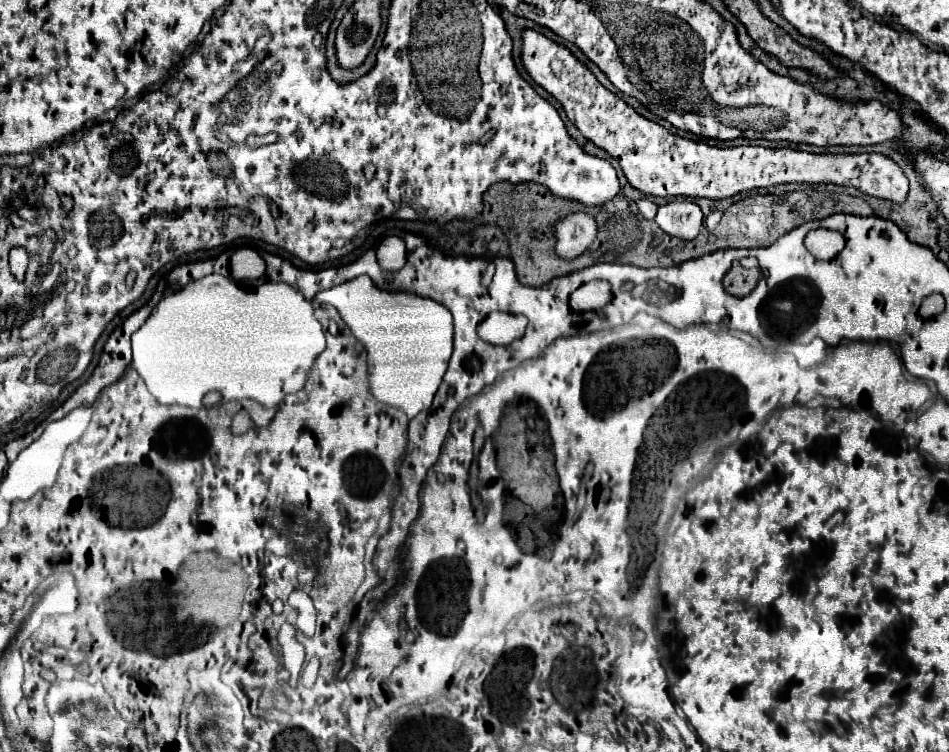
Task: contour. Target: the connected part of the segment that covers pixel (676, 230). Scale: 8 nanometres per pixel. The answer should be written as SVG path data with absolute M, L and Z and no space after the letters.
M670 202L658 208L654 220L668 236L694 240L704 226L702 218L702 210L694 202Z

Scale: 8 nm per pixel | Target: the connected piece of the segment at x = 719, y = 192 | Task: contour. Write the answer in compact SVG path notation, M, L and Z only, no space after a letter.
M522 30L522 64L530 78L550 92L564 108L568 120L582 136L618 160L628 182L646 196L690 196L720 200L754 188L770 188L790 182L854 186L864 194L902 202L908 194L908 178L902 168L882 154L810 154L790 148L738 146L716 148L670 134L656 122L640 116L610 90L564 46L536 30Z

